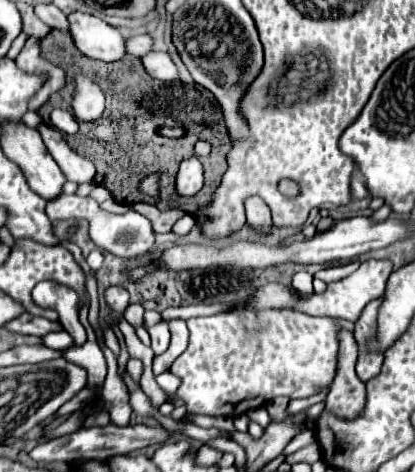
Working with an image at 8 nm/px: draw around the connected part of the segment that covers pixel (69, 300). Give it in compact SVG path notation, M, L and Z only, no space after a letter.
M43 281L35 285L33 299L37 305L55 309L59 313L59 321L63 323L67 333L71 333L71 337L75 339L75 345L83 345L87 341L85 327L81 325L79 315L77 315L79 303L81 303L77 291L71 291L69 287L63 287L61 283Z

